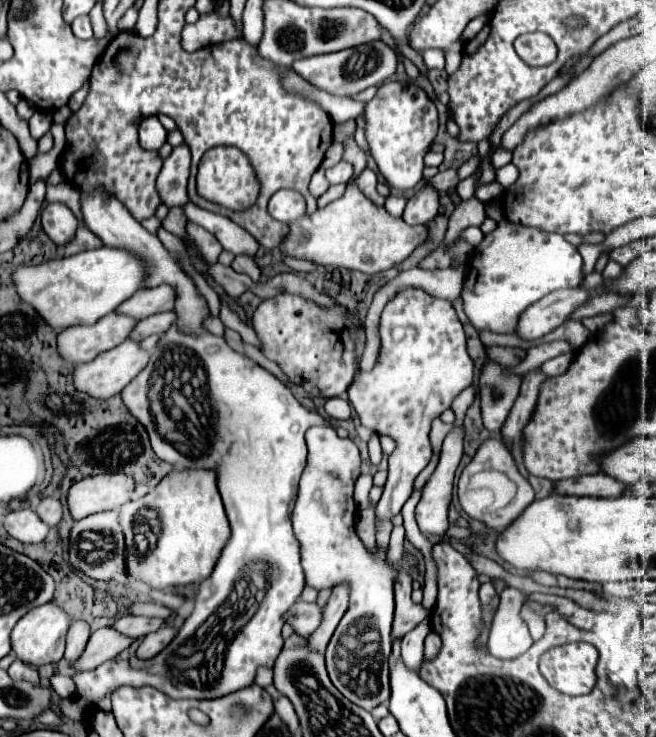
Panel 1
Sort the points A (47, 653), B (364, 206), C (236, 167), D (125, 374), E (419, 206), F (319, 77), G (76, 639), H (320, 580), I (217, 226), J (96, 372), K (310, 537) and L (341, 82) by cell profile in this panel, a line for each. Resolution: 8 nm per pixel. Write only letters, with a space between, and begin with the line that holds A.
A
B
C
D J
E
F L
G
H K
I

